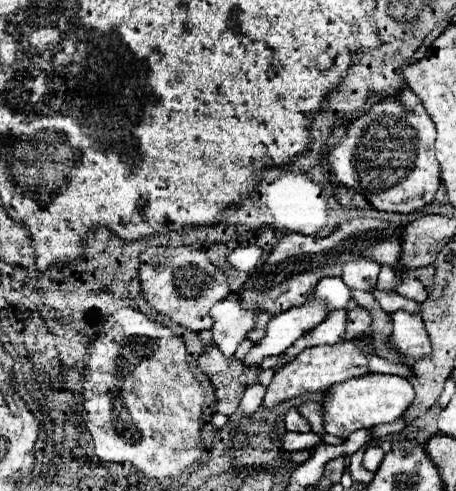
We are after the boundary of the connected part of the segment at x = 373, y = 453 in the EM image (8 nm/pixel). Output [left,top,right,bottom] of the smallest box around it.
[362,446,384,474]

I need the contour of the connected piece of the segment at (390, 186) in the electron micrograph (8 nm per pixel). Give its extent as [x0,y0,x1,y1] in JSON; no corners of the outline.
[328,88,440,210]

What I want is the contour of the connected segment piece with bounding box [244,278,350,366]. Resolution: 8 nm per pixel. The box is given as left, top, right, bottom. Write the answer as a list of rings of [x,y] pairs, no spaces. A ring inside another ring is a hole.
[[[322,278],[318,280],[314,292],[310,294],[310,300],[306,300],[308,304],[298,306],[298,308],[288,308],[286,312],[274,316],[268,326],[266,326],[266,336],[248,352],[248,356],[244,358],[244,362],[248,366],[260,366],[262,360],[270,354],[280,354],[284,352],[288,346],[292,346],[300,336],[304,336],[308,330],[316,328],[318,324],[322,324],[334,310],[346,310],[348,302],[350,302],[350,288],[340,280],[340,278]]]

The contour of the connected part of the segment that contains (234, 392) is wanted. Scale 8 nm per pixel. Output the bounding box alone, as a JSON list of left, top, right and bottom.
[198,346,260,416]

